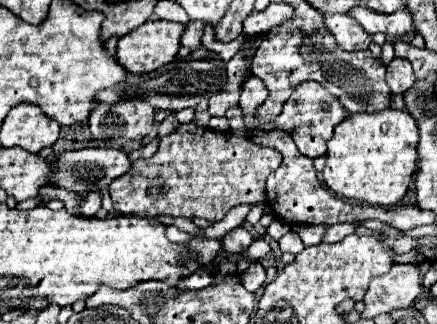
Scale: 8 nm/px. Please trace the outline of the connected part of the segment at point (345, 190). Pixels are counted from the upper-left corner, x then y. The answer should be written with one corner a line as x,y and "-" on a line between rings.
387,108
377,114
349,114
335,126
335,134
327,142
323,180
329,190
349,200
367,202
371,206
393,206
403,200
413,180
417,142
417,124
405,110

